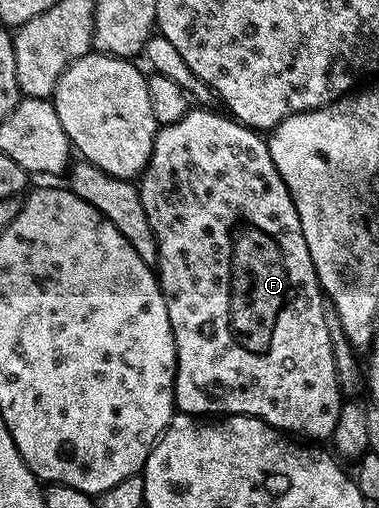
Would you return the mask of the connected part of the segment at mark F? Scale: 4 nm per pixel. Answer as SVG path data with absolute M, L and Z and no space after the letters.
M210 107L191 108L190 112L184 115L184 119L180 119L171 125L163 125L159 128L158 134L156 135L156 143L152 147L152 155L148 159L145 169L142 170L136 181L138 194L140 195L140 203L144 203L144 215L148 215L148 223L152 223L152 231L156 235L156 243L158 244L156 276L158 278L158 285L162 289L162 294L164 295L164 303L168 307L168 323L172 327L174 346L176 347L174 408L179 413L189 413L191 415L210 415L206 413L218 413L214 415L233 415L239 413L240 415L248 415L249 417L258 417L261 421L267 421L272 428L280 429L287 435L297 435L302 439L314 439L310 437L333 438L336 419L340 419L340 411L344 404L344 394L342 390L338 388L338 380L336 379L336 359L334 358L334 352L332 351L332 339L328 339L328 323L326 322L326 310L328 305L324 300L322 284L319 283L318 276L316 275L316 267L312 263L312 255L308 251L308 243L304 243L304 231L300 227L300 215L296 211L296 203L292 203L292 195L288 191L284 179L280 179L280 171L276 171L276 163L272 163L270 146L264 140L263 134L250 129L246 125L240 124L225 112L220 111L220 113L213 113L212 110L206 108Z

